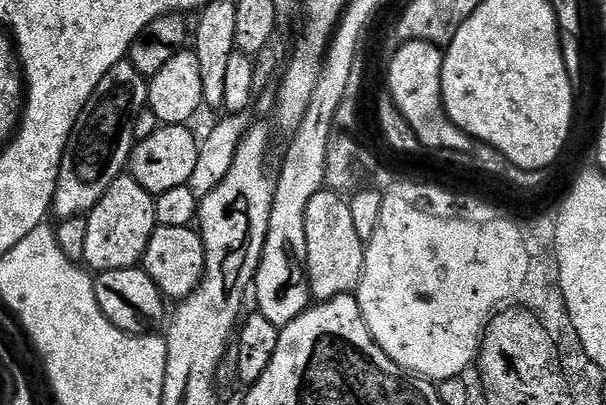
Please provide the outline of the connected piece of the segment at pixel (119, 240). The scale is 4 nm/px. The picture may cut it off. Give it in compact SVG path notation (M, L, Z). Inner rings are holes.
M124 175L111 184L107 194L91 208L86 218L83 261L92 270L104 271L138 266L157 227L155 197L147 193L145 187L141 187L141 183L134 181L130 175Z

